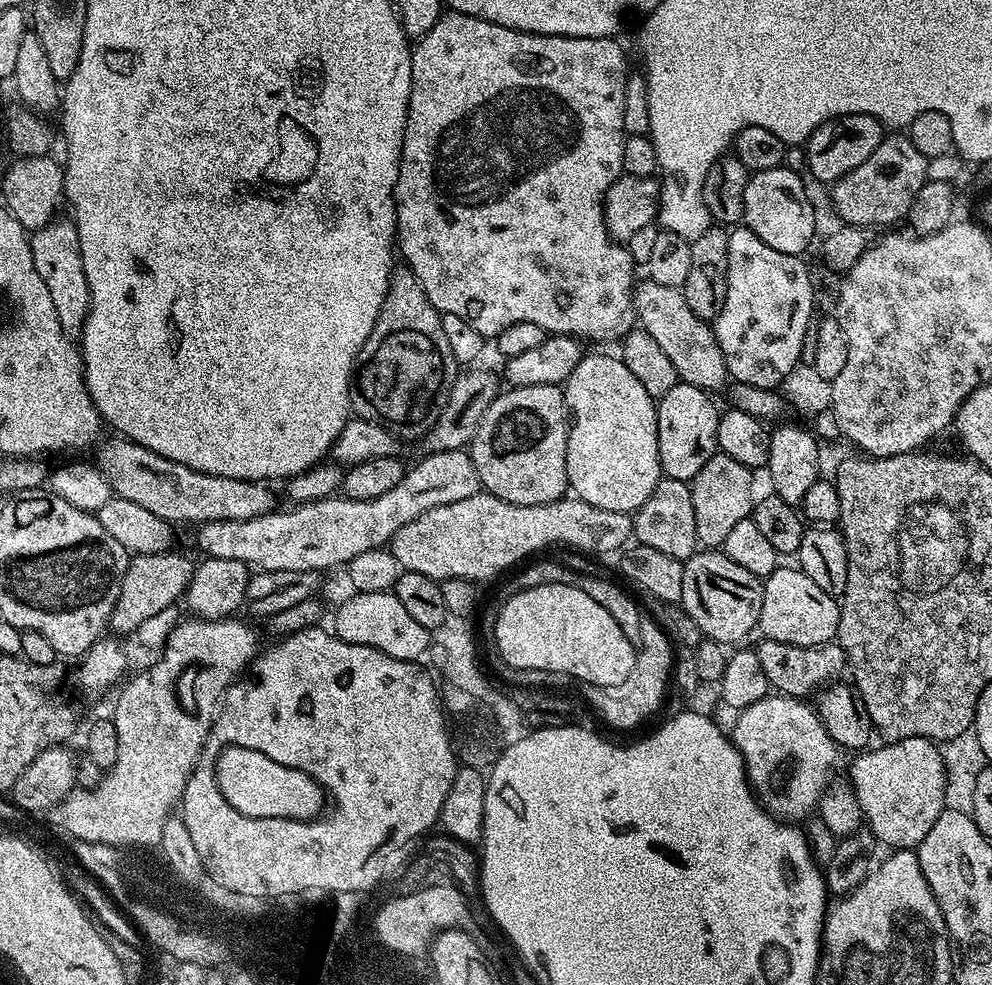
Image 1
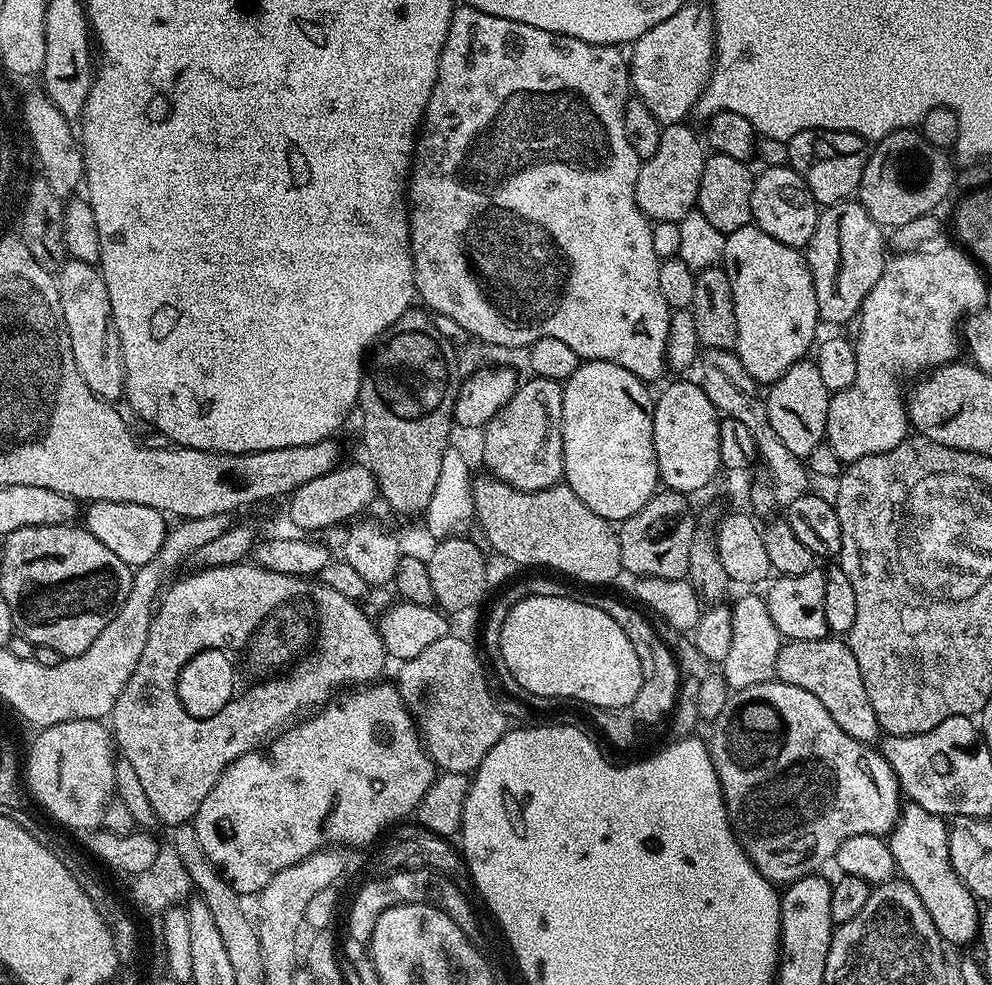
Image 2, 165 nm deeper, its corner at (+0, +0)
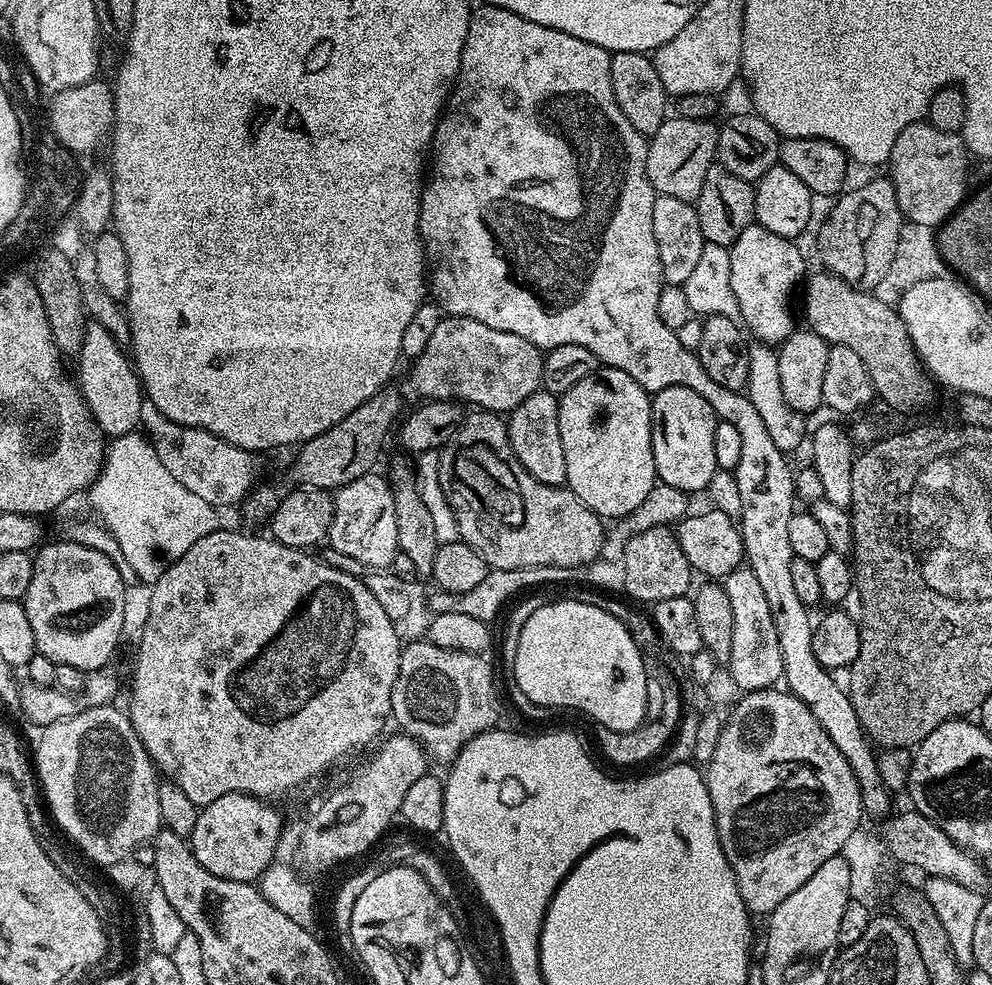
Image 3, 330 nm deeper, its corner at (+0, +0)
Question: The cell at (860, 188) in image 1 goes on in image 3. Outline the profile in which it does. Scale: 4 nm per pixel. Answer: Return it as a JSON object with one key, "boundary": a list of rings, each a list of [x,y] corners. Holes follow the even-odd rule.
{"boundary":[[[927,122],[906,126],[906,130],[898,134],[886,165],[887,171],[892,171],[890,179],[901,217],[910,223],[930,226],[935,230],[940,228],[966,199],[969,191],[968,160],[970,153],[963,135],[938,130]]]}

